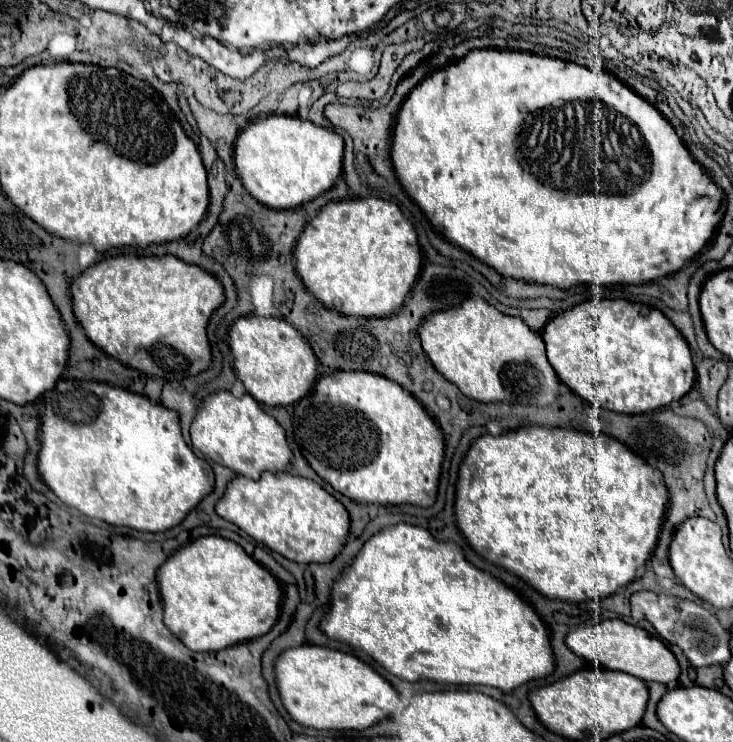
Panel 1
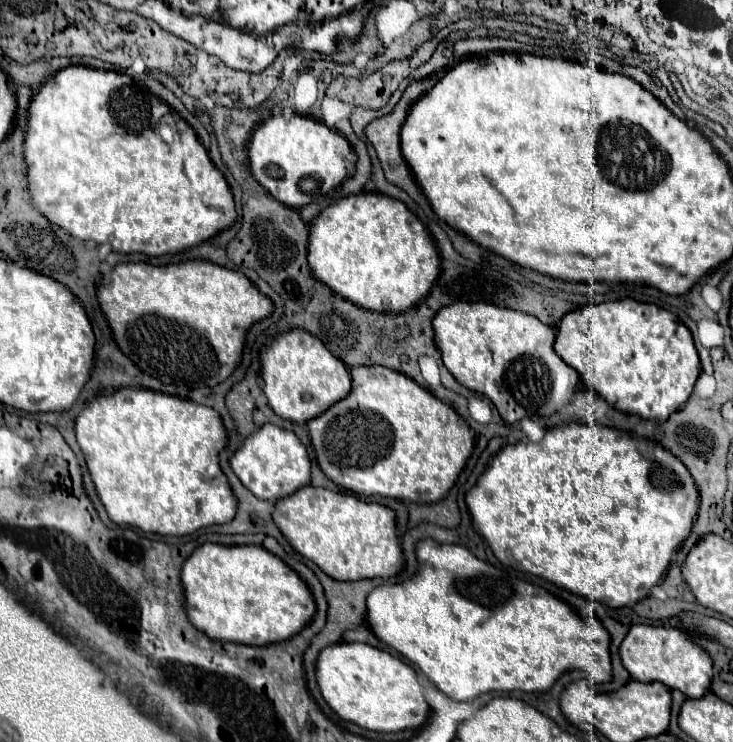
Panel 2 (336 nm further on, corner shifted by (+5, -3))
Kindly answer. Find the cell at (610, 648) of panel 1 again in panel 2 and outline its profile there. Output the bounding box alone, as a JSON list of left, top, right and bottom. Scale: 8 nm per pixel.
[619,625,711,699]

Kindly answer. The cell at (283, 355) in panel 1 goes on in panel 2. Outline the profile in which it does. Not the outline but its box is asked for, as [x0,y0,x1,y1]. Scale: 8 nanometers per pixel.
[259,329,351,423]

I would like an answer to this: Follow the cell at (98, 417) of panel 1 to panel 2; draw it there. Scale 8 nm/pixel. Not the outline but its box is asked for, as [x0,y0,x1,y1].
[75,387,237,535]

